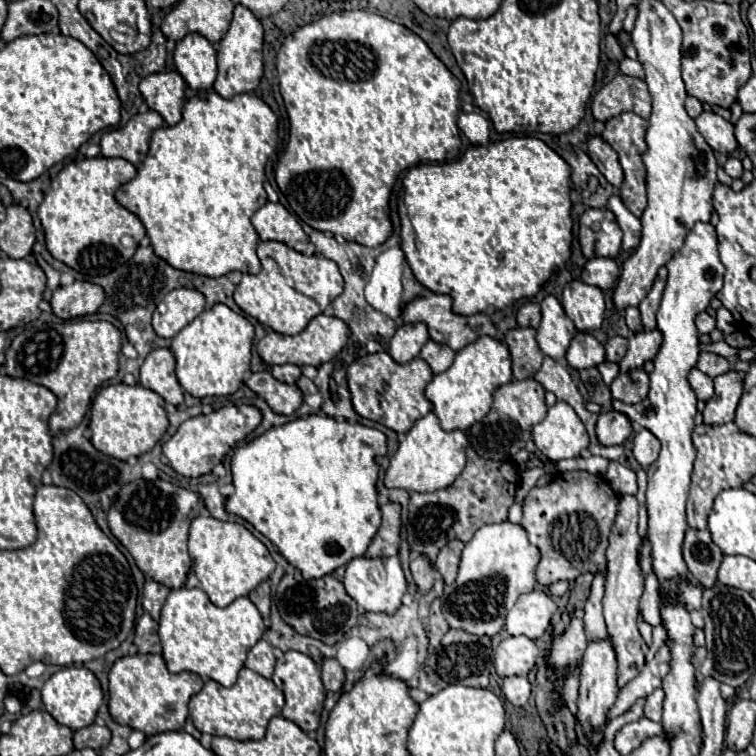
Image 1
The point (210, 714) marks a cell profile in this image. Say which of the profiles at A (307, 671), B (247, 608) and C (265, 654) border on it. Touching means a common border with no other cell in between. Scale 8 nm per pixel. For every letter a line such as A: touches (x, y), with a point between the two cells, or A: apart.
A: touches (282, 692)
B: touches (222, 684)
C: touches (257, 672)

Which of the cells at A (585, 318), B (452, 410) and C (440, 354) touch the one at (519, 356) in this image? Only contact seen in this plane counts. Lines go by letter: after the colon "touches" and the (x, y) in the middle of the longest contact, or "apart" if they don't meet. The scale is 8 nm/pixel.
A: apart
B: touches (511, 360)
C: apart

